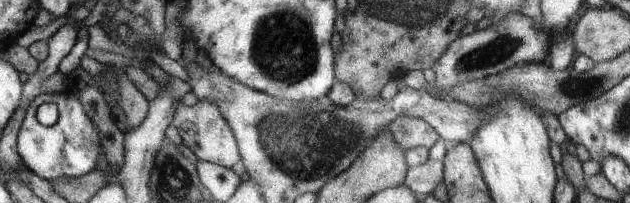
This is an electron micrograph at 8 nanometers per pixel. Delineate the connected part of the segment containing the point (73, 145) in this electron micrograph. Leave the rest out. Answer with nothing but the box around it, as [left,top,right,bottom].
[18,90,104,181]

